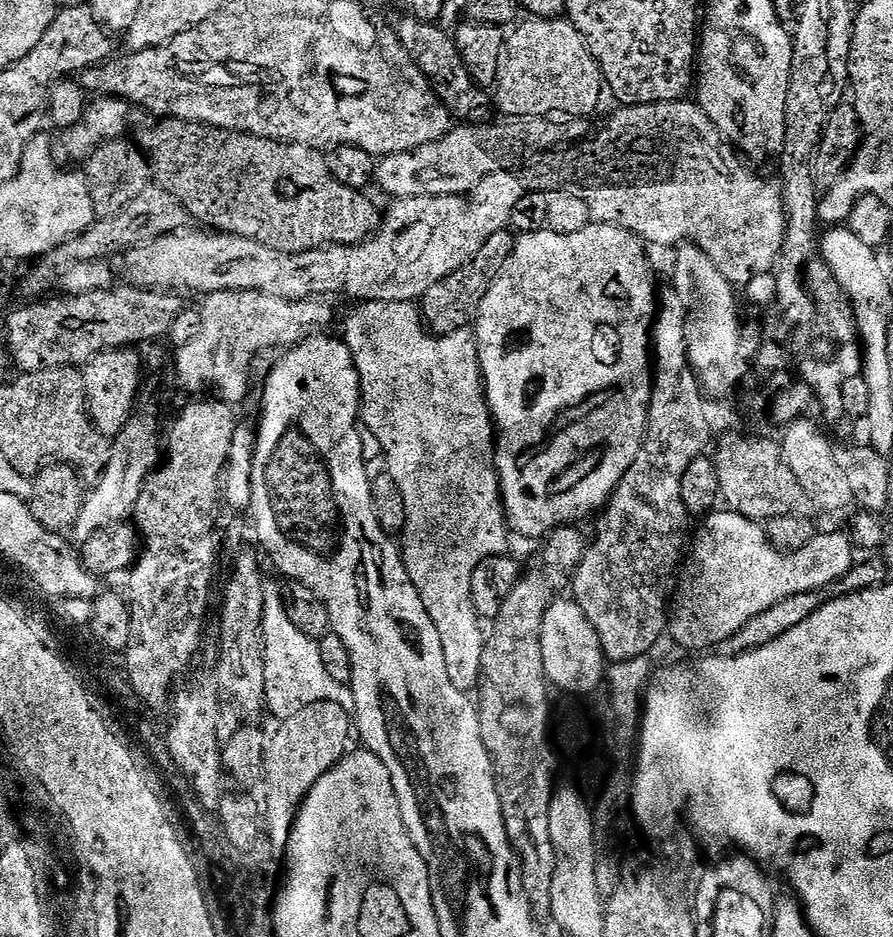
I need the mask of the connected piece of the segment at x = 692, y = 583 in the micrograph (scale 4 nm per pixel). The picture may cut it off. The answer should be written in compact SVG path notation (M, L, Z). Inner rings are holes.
M731 510L720 511L713 511L703 517L701 524L704 525L697 530L696 541L693 544L691 541L690 551L683 561L682 571L674 588L674 599L670 604L670 640L672 636L673 642L684 648L715 649L712 648L715 644L723 645L731 640L735 632L742 630L742 626L750 622L750 618L762 614L762 610L770 610L774 602L782 602L782 598L790 598L794 594L832 584L852 568L854 545L847 535L817 534L797 552L781 552L768 541L768 535L757 521L748 520Z

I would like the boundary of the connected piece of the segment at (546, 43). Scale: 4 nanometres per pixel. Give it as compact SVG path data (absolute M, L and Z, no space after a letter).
M535 18L525 19L525 24L517 23L515 25L516 33L509 35L506 40L506 55L502 60L502 67L499 73L499 79L494 85L494 104L501 108L508 116L540 116L536 118L548 118L551 112L565 112L568 118L588 118L591 112L600 104L600 95L605 95L606 84L602 79L600 66L596 62L595 56L592 55L592 49L587 40L580 35L580 31L572 25L572 21L567 18L557 18L554 20L538 20Z

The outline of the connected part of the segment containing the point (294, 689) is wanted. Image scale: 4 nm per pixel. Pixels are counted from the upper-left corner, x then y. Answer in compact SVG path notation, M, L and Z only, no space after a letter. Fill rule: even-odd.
M266 606L263 610L261 628L264 654L264 695L267 712L279 722L295 715L314 702L330 701L342 706L349 714L355 713L351 687L336 680L329 672L322 652L313 637L302 634L292 622L283 607Z

